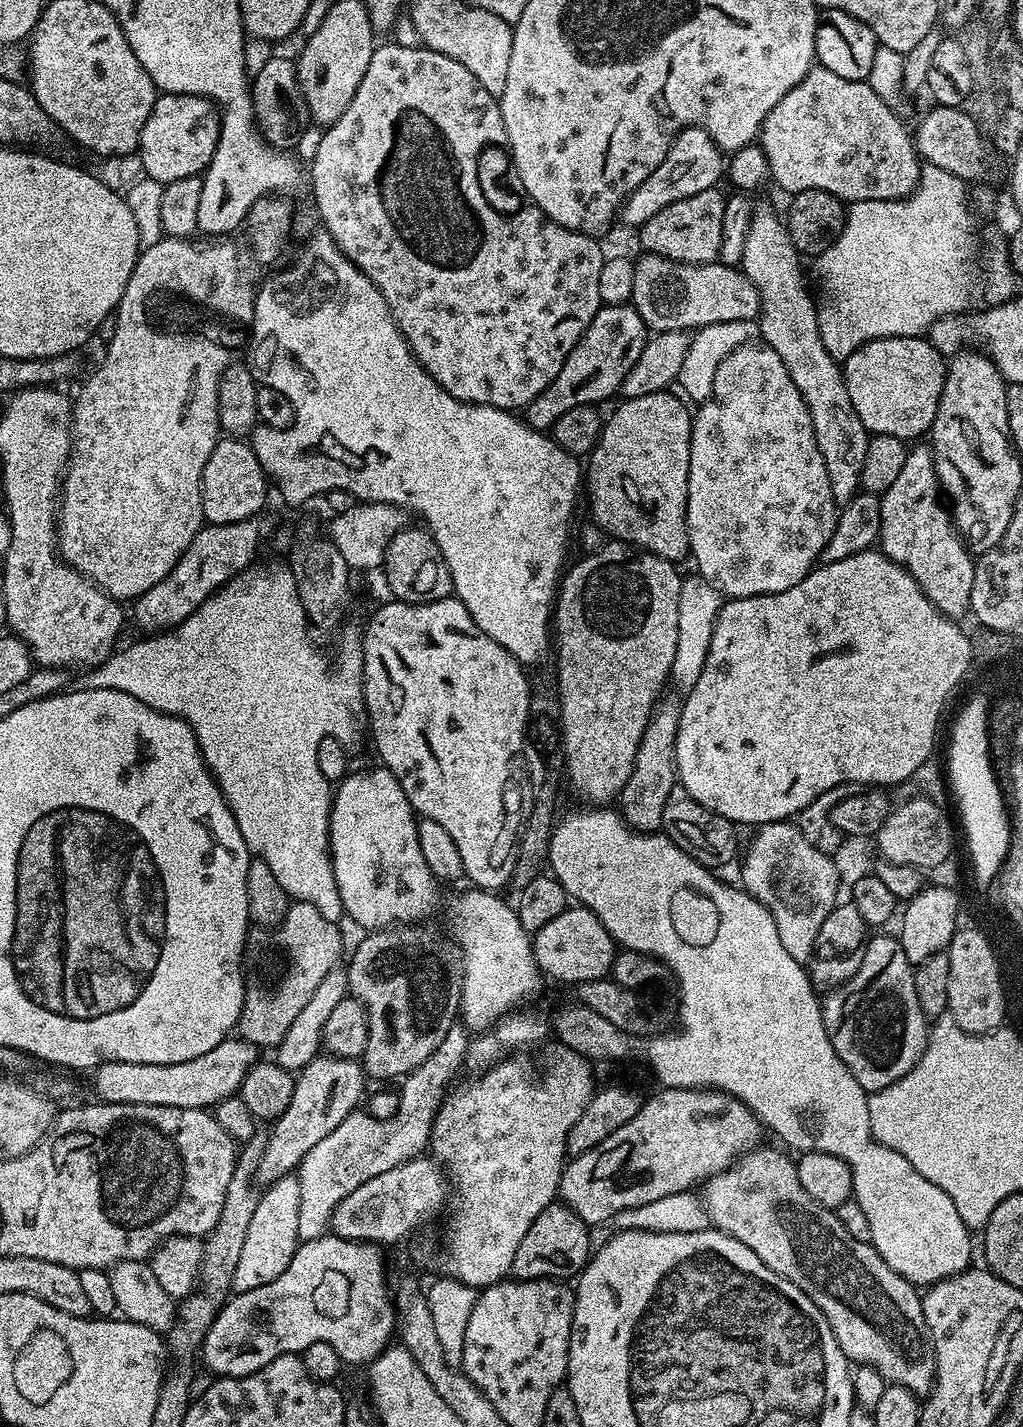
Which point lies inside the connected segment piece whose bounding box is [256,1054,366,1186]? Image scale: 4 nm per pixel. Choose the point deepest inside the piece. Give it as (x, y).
(329, 1088)

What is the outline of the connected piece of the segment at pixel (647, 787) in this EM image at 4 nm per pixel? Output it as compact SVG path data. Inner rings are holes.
M661 699L652 710L638 754L634 758L634 770L620 791L618 811L634 832L660 832L662 813L670 790L678 786L676 775L676 735L680 721L680 704L677 701ZM620 804L620 805L619 805Z

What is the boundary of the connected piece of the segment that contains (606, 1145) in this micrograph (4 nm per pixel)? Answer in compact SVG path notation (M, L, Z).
M661 1087L659 1091L657 1096L645 1099L638 1114L634 1114L626 1126L614 1130L606 1142L598 1142L594 1150L586 1150L586 1154L573 1156L565 1163L564 1173L558 1181L559 1199L574 1210L574 1214L578 1214L585 1224L595 1226L607 1220L609 1223L615 1221L623 1208L646 1206L646 1202L666 1198L666 1194L691 1192L711 1176L726 1170L747 1152L761 1147L762 1125L759 1118L728 1092L718 1092L715 1088L666 1087Z

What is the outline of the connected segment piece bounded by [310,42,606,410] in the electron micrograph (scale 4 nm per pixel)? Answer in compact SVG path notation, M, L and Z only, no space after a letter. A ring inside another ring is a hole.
M381 43L372 51L362 86L358 86L350 106L346 106L346 114L342 114L338 122L327 125L323 134L322 142L318 142L318 154L314 154L310 162L312 194L320 210L320 220L324 223L321 224L323 231L329 232L342 254L350 258L350 262L354 262L354 266L358 266L358 270L374 282L374 286L378 286L412 355L432 375L434 382L438 382L438 386L456 400L505 410L527 409L528 404L534 402L534 398L538 398L538 394L542 394L554 378L558 378L558 370L562 370L570 350L574 350L594 314L598 314L602 307L598 274L602 271L606 252L600 249L601 241L597 237L558 226L558 222L551 220L534 203L530 194L526 194L526 186L522 186L522 178L518 178L518 170L512 164L512 153L508 150L506 122L502 122L499 99L492 96L490 90L486 90L486 86L482 86L482 82L478 82L466 66L462 66L462 62L454 62L454 58L446 58L446 54L438 54L423 46Z

